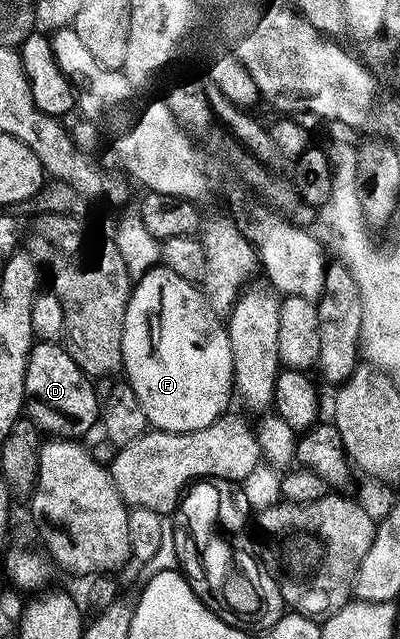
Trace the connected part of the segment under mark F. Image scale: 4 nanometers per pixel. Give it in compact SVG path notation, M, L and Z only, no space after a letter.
M162 263L155 265L143 277L138 278L134 282L131 298L128 301L128 309L125 311L121 351L123 352L122 372L127 372L124 373L125 380L133 387L133 391L137 391L137 399L141 399L141 407L145 407L148 426L171 433L197 432L199 429L206 429L228 412L227 404L230 403L231 397L233 401L233 386L235 383L235 368L233 367L229 335L220 314L211 310L211 305L208 303L202 288L196 282L181 279L181 275L169 271L166 265Z

